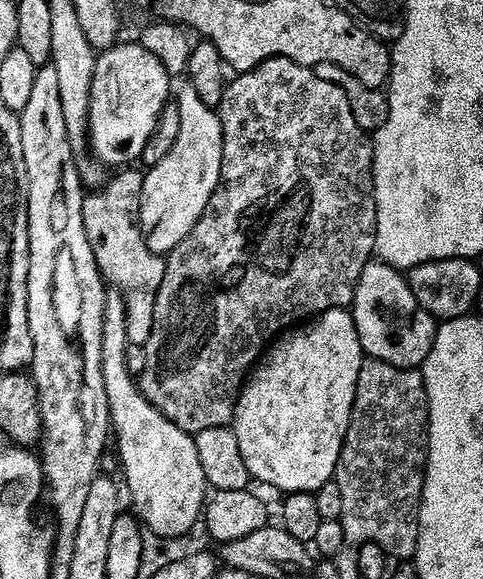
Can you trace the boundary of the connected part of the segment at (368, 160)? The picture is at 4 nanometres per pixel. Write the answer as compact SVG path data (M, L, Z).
M276 59L274 61L266 61L264 65L259 65L252 69L250 73L245 73L234 78L236 81L226 86L223 91L223 101L219 104L217 110L219 114L219 122L223 128L223 180L220 189L213 195L213 199L209 203L209 207L205 207L205 215L201 215L201 219L197 223L197 227L193 227L193 231L180 245L177 246L172 253L166 258L167 270L165 271L165 279L161 283L161 291L157 291L157 303L153 311L153 331L149 335L145 352L147 352L147 362L143 365L143 378L138 378L137 384L147 402L151 404L156 411L165 419L169 419L181 431L197 435L201 431L209 431L210 429L226 429L235 420L235 403L237 394L242 390L245 382L248 380L249 374L252 372L253 366L262 358L265 350L280 335L286 334L288 331L294 330L296 327L302 326L304 323L310 322L316 317L322 317L328 313L330 309L347 309L354 302L355 287L359 284L359 280L363 277L363 269L365 266L372 264L373 258L376 256L375 232L377 231L377 211L375 210L375 178L373 176L373 149L370 144L367 145L364 134L361 133L354 121L351 108L348 105L348 94L343 94L336 86L337 84L330 81L320 81L316 74L310 69L303 68L302 65L295 65L291 61Z

